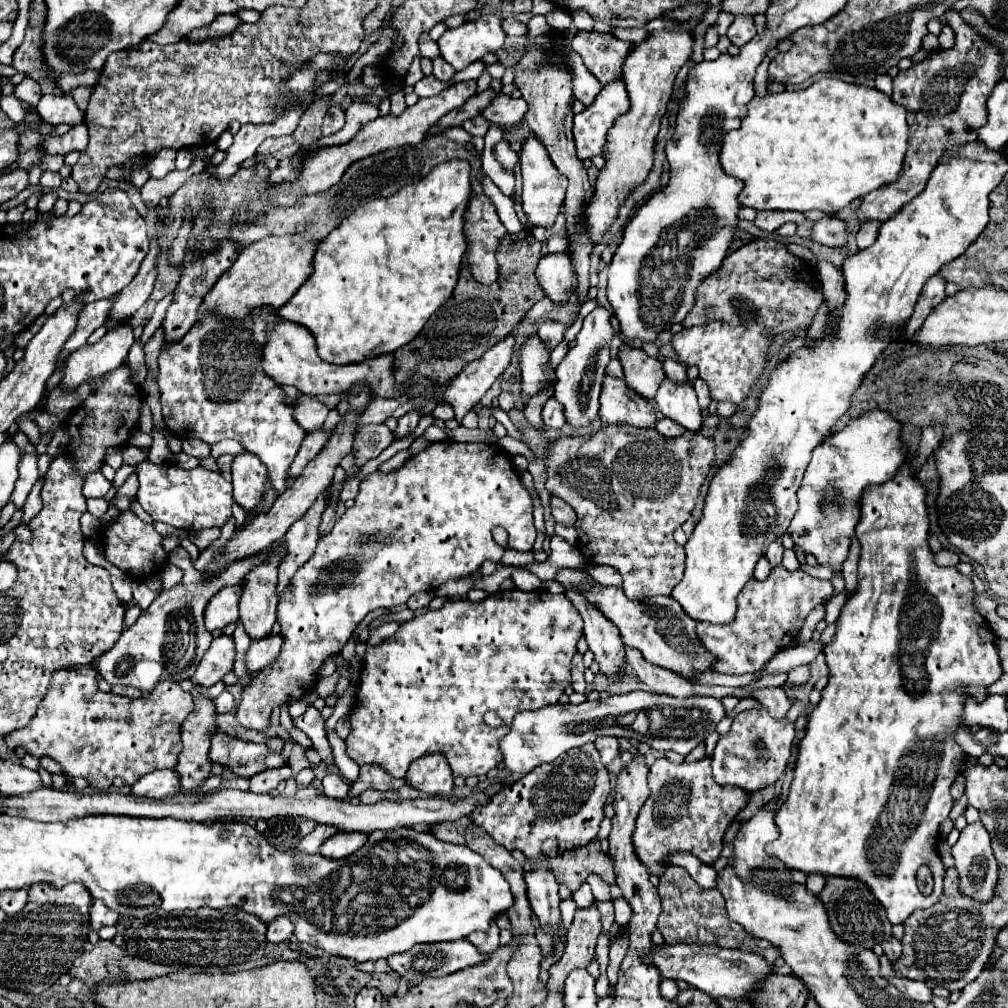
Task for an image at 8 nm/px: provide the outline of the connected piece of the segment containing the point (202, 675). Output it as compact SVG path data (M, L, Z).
M218 636L212 640L212 646L206 650L196 674L192 676L194 684L200 684L204 688L214 686L220 682L228 672L232 672L236 658L236 646L232 636Z

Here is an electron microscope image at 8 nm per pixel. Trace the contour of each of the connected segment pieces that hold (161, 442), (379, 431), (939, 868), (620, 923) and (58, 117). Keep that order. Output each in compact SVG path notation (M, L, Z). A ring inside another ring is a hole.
M154 430L152 438L154 438L154 444L150 448L150 458L148 460L152 460L152 462L166 462L166 460L170 460L172 452L170 452L164 436L160 436L160 432Z
M374 424L374 426L362 426L356 432L356 438L352 442L352 454L356 468L362 468L368 460L380 456L384 448L388 448L394 440L392 430L386 424Z
M910 460L898 468L896 476L890 482L884 482L880 486L868 486L862 492L860 500L860 522L856 526L856 538L860 542L860 562L858 562L858 586L854 592L848 594L846 604L842 606L842 612L836 620L836 634L832 642L824 648L826 664L830 670L828 684L820 692L822 698L818 706L808 714L808 726L806 734L798 748L798 760L794 768L794 778L790 784L790 792L786 802L782 804L780 812L776 814L776 824L780 828L778 840L774 840L768 846L768 854L776 856L786 864L786 868L804 870L806 874L820 872L826 876L852 876L860 878L870 890L874 890L874 896L880 900L880 904L886 908L888 920L892 924L904 922L914 910L932 906L940 894L942 894L942 876L944 866L940 862L936 842L938 842L938 826L942 820L948 818L950 808L954 804L950 796L950 786L960 774L960 766L964 766L966 752L956 742L958 730L962 724L964 714L964 702L968 698L974 698L978 702L988 698L988 686L992 686L1000 676L1000 658L996 648L996 636L986 622L986 618L974 608L974 584L968 576L962 576L956 568L942 568L934 562L934 552L928 546L928 532L930 532L930 518L928 518L928 506L926 506L928 490L926 486L916 478L914 468L910 466ZM928 864L932 868L934 876L934 892L930 896L924 896L916 886L916 870L918 866Z
M620 898L620 900L614 900L614 910L616 910L616 926L626 928L628 922L630 922L632 908L624 902L624 898Z
M46 94L38 102L36 110L42 116L42 120L48 122L48 124L70 124L70 126L76 126L76 124L84 122L82 110L76 106L74 98L68 96L68 94L62 94L62 96Z

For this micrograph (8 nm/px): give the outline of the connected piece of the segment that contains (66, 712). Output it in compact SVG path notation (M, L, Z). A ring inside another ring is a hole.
M92 666L64 668L54 674L52 686L30 724L8 734L6 744L8 748L24 746L36 758L50 756L60 762L68 776L82 776L90 786L106 792L116 776L126 784L136 784L152 770L174 768L182 750L182 722L192 710L194 700L178 682L160 682L140 698L126 698L100 692Z

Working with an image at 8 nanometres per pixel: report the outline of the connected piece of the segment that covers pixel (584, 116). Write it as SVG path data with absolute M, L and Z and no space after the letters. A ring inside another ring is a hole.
M616 78L608 84L602 86L600 94L594 98L594 102L584 108L584 112L574 116L574 126L572 126L572 134L574 134L574 142L576 142L576 150L578 150L578 158L580 160L590 160L594 156L606 156L606 136L610 132L610 128L614 126L614 122L618 120L618 116L626 114L630 108L630 98L624 86L622 78Z

